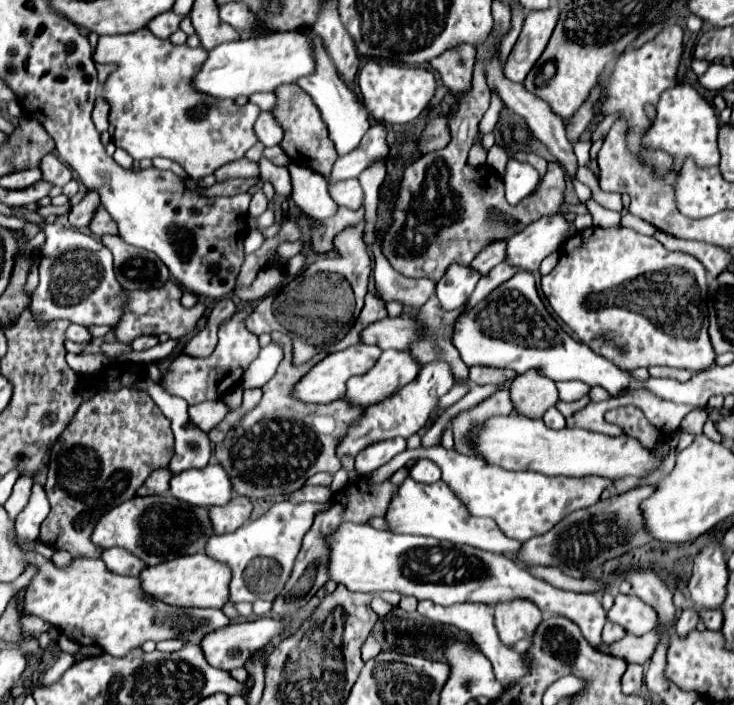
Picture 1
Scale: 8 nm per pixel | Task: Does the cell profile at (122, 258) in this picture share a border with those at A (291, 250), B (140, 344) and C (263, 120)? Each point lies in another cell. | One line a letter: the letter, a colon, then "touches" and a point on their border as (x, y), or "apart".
A: apart
B: apart
C: apart

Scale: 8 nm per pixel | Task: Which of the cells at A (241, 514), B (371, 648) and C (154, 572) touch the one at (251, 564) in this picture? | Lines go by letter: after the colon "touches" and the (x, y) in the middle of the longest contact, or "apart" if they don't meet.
A: touches (233, 530)
B: apart
C: touches (222, 565)

